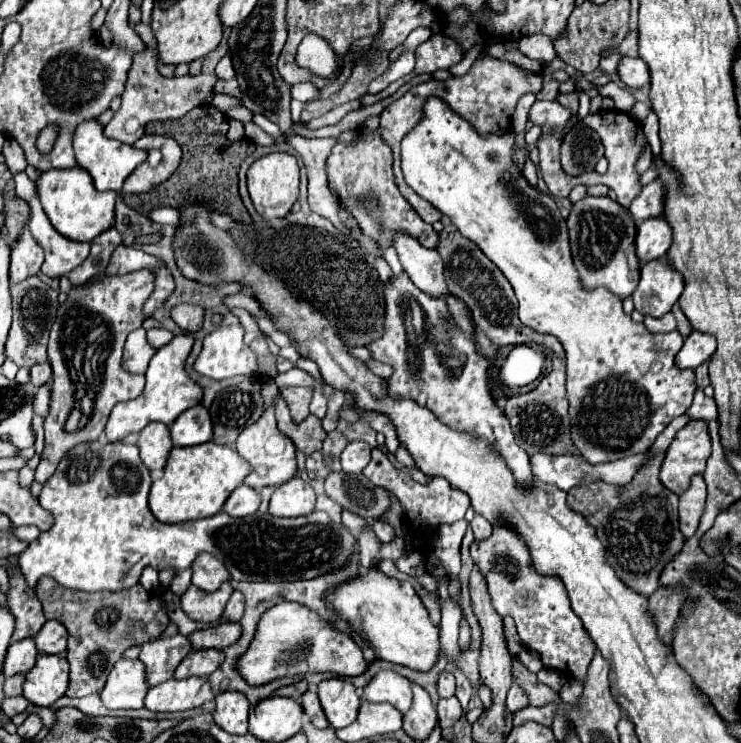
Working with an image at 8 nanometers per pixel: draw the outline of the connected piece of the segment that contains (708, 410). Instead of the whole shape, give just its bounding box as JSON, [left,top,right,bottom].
[687,389,717,421]

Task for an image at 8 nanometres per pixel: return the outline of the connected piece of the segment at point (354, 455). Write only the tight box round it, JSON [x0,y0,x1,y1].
[341,441,371,473]

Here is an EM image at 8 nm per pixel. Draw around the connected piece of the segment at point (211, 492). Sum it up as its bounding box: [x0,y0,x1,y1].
[149,441,249,523]

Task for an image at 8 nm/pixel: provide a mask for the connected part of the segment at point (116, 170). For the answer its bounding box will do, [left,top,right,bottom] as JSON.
[73,119,145,193]

